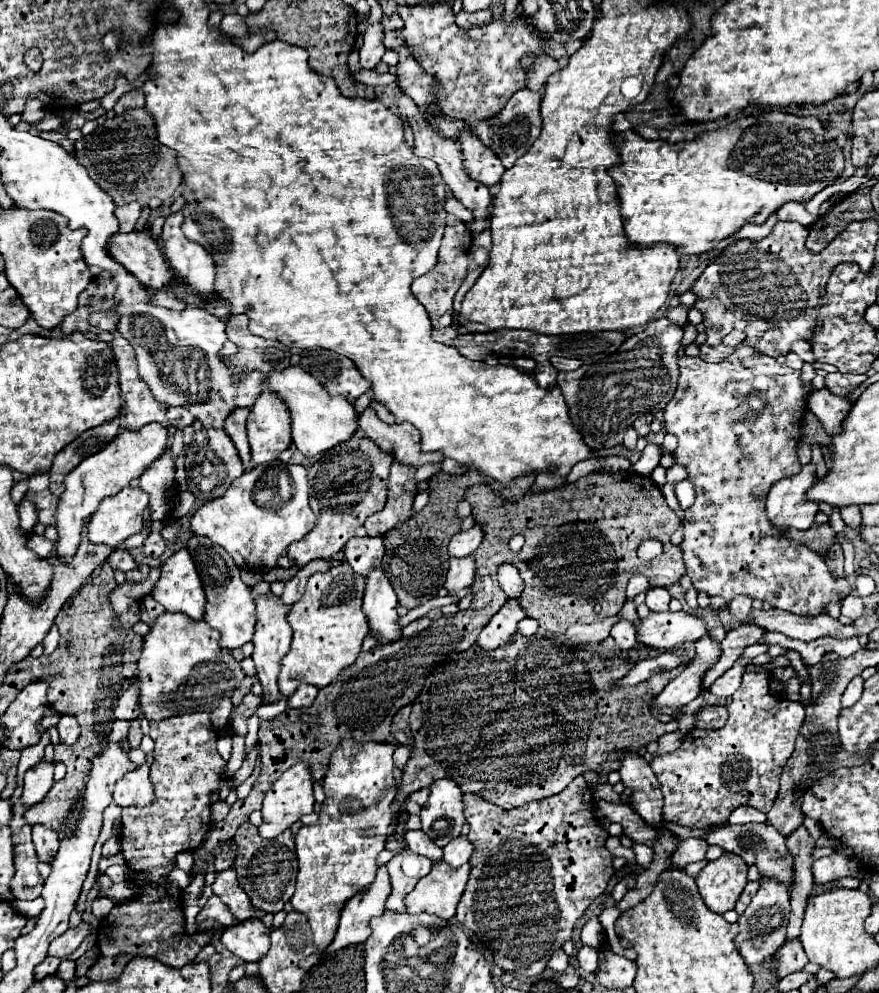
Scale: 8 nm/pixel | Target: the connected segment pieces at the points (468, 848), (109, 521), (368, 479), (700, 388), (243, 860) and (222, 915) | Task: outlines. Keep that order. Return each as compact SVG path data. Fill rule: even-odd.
M459 836L459 838L455 838L453 842L449 842L445 848L443 848L443 852L445 852L445 856L443 856L443 860L449 864L449 866L463 866L467 860L469 860L469 856L471 856L471 852L473 852L473 844L469 842L469 838L465 838L465 836Z
M127 486L113 498L101 502L97 514L93 514L87 526L87 538L93 544L119 546L131 534L137 534L143 528L143 512L149 506L149 496Z
M353 436L349 442L335 446L329 454L319 454L319 460L309 468L309 498L315 510L315 528L301 540L289 546L287 556L293 564L303 568L317 558L331 558L337 554L363 522L379 512L387 500L387 480L393 456L385 454L373 440Z
M743 344L719 364L679 356L679 370L677 392L663 410L663 426L665 432L679 438L679 446L675 450L677 464L687 468L689 480L697 490L695 504L685 510L685 540L681 544L685 570L693 580L693 586L707 596L723 596L727 600L737 594L749 594L769 602L773 608L803 616L821 614L831 602L841 604L841 596L851 594L847 578L835 578L827 570L827 564L807 546L773 534L781 530L773 526L765 514L765 498L771 486L801 470L795 454L805 414L803 382L799 378L801 372Z
M251 822L239 826L235 834L235 844L239 854L235 858L235 870L241 882L241 888L247 892L251 906L255 910L263 910L269 914L277 914L291 900L295 892L295 876L297 876L297 858L295 858L295 842L291 830L279 834L273 840L263 840L257 828Z
M211 896L211 898L207 900L205 908L203 908L203 910L199 912L199 916L197 916L197 922L203 922L203 920L207 920L207 918L219 920L219 924L225 926L225 928L239 924L239 920L237 920L233 914L229 914L229 908L227 908L217 896Z

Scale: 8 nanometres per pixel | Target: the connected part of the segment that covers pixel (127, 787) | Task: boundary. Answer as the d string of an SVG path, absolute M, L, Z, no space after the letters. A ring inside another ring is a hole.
M149 764L127 772L117 784L113 798L119 806L149 806L153 800L153 786L149 780Z

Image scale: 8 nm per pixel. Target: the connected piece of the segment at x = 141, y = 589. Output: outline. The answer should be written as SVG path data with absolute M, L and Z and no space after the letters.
M153 566L147 580L140 583L125 582L125 584L117 586L117 590L113 590L113 594L109 598L111 606L113 606L113 612L125 612L133 602L137 602L137 600L141 600L148 595L153 588L153 584L159 580L159 572L161 572L161 568Z

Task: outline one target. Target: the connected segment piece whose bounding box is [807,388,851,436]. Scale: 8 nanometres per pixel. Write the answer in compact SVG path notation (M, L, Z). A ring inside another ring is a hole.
M823 388L809 396L807 410L811 410L821 420L825 432L831 436L831 434L841 432L841 422L851 412L851 404L841 396L829 394L829 390Z

